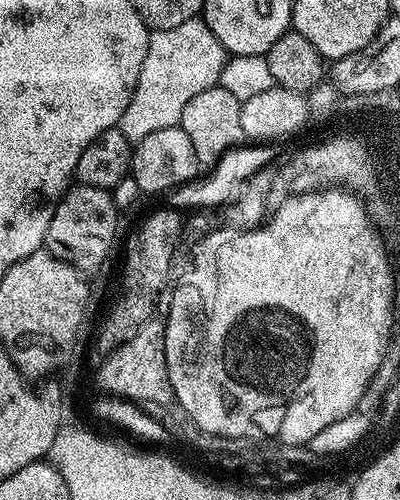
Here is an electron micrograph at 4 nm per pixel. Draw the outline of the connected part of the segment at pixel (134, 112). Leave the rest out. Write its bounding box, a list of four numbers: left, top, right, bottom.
[119,18,226,145]

